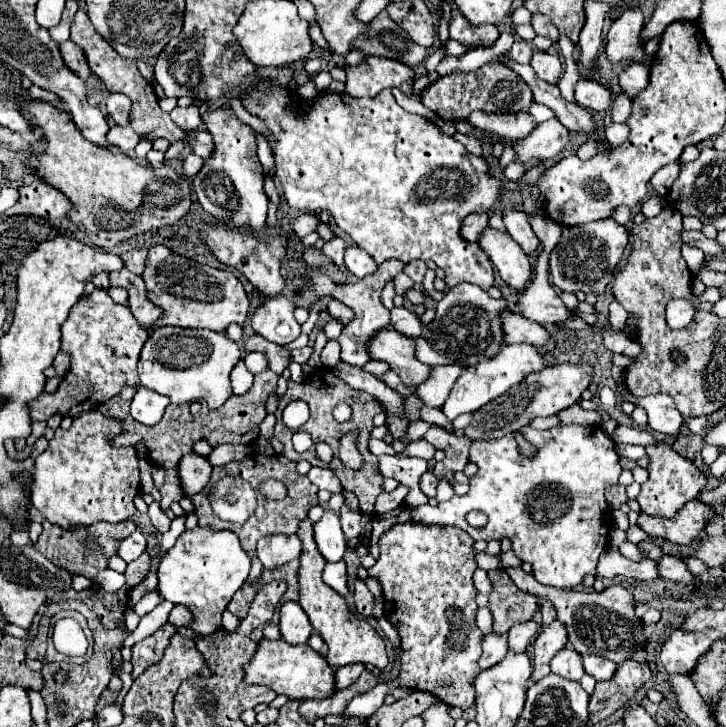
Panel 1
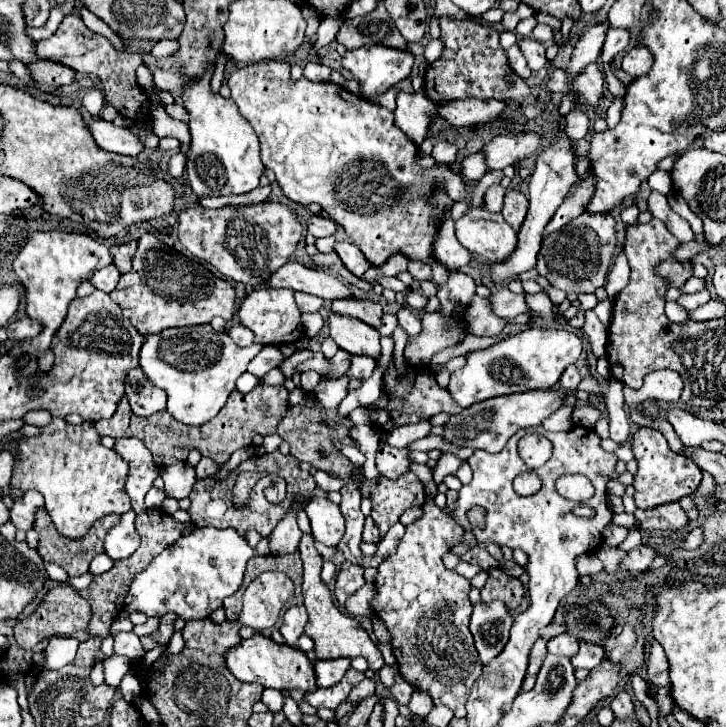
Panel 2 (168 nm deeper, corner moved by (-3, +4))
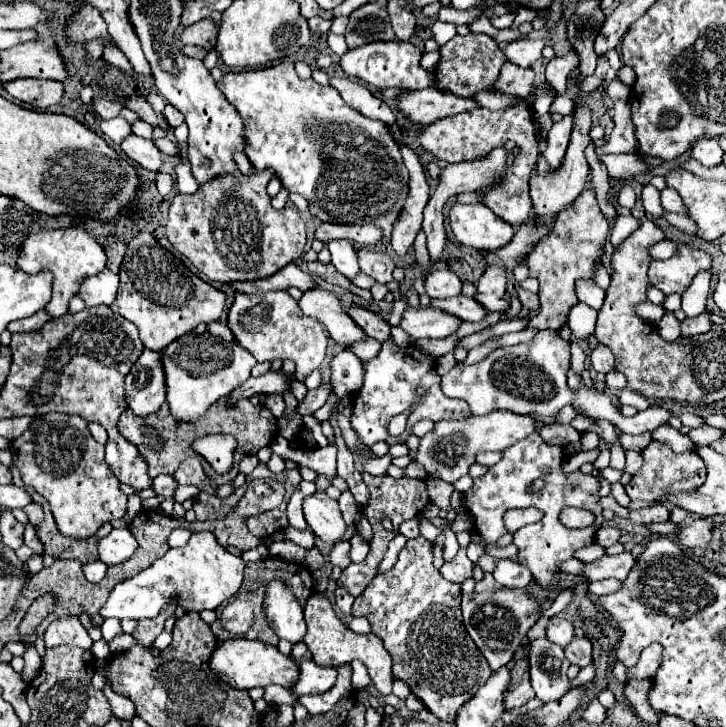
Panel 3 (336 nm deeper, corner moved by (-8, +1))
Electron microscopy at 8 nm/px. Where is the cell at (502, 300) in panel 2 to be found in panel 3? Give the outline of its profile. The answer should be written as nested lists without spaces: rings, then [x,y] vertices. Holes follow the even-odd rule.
[[[452,297],[452,299],[430,299],[428,303],[430,309],[442,309],[454,317],[458,317],[460,321],[480,321],[488,315],[488,311],[474,301],[472,297]]]

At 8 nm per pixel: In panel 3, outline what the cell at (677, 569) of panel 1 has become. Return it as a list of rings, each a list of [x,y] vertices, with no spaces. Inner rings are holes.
[[[620,553],[620,555],[606,555],[606,557],[600,557],[598,561],[592,561],[592,563],[586,563],[582,567],[582,573],[580,577],[584,581],[598,581],[598,579],[626,579],[628,571],[632,569],[634,565],[634,557],[630,553]]]

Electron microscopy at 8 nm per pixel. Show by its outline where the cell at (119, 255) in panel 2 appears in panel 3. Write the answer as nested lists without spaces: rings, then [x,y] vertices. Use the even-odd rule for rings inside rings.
[[[114,243],[114,245],[106,245],[104,247],[104,253],[108,257],[108,269],[118,273],[120,269],[120,263],[122,263],[122,257],[124,257],[124,251],[126,251],[126,245],[124,243]]]

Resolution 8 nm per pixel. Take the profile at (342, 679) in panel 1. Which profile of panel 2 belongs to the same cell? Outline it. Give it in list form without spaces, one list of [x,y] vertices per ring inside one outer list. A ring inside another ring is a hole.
[[[337,658],[337,660],[315,660],[315,674],[317,674],[317,686],[329,688],[341,682],[345,676],[345,670],[351,668],[349,658]]]

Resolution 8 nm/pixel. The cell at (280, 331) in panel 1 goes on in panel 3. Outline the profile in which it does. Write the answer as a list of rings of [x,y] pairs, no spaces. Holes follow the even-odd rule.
[[[286,291],[270,293],[236,293],[234,303],[228,309],[228,327],[238,345],[248,349],[258,361],[290,359],[296,363],[294,377],[304,381],[314,369],[320,367],[326,355],[326,333],[320,321],[306,317],[298,303]]]

